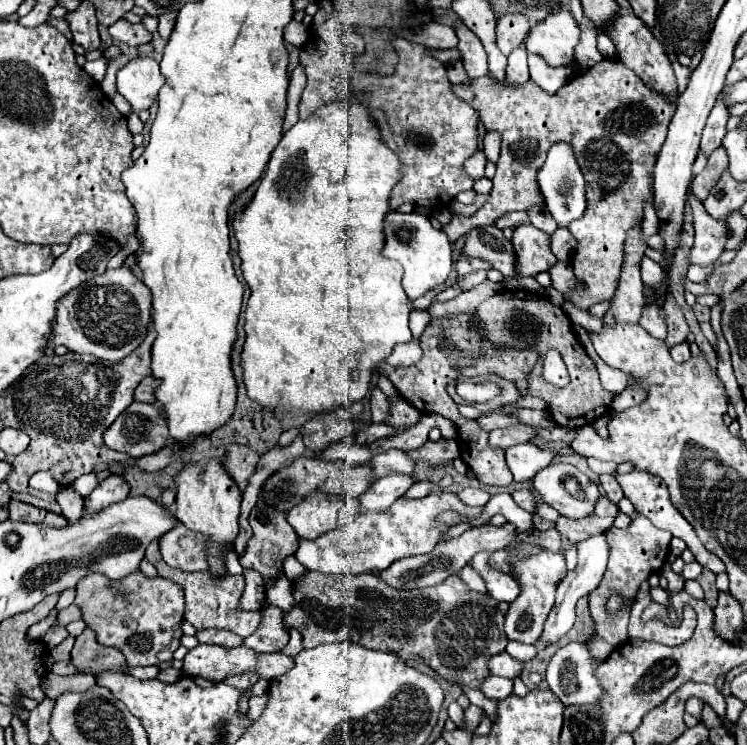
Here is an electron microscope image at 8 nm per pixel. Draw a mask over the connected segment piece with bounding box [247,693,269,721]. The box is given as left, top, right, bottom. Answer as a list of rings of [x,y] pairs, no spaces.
[[[265,693],[265,695],[261,695],[261,697],[253,697],[251,701],[249,701],[249,719],[251,721],[255,721],[255,719],[259,719],[259,715],[265,711],[265,707],[267,707],[267,699],[269,699],[269,695]]]

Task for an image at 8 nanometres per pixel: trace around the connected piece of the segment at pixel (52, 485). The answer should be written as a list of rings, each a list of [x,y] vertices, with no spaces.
[[[45,471],[45,473],[35,473],[35,475],[31,477],[31,481],[29,481],[29,487],[39,489],[39,491],[45,491],[45,493],[49,493],[49,495],[57,495],[57,491],[59,491],[59,485],[57,485],[57,481],[51,477],[49,471]]]

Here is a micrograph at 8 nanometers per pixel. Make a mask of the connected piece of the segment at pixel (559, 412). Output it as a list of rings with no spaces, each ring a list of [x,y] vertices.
[[[511,289],[509,293],[503,291],[503,293],[497,293],[497,295],[489,297],[487,301],[483,301],[483,305],[479,305],[479,309],[477,309],[477,317],[485,323],[487,331],[503,345],[517,347],[517,349],[539,347],[541,361],[549,349],[557,349],[561,353],[561,357],[569,369],[571,383],[567,387],[555,387],[555,385],[547,383],[543,379],[543,363],[537,363],[529,375],[529,391],[527,391],[529,395],[535,395],[535,397],[541,397],[547,401],[547,407],[553,415],[553,419],[557,423],[561,419],[561,427],[577,429],[583,425],[591,425],[595,419],[599,419],[603,413],[609,411],[609,407],[613,403],[613,395],[603,391],[603,387],[599,383],[599,373],[597,373],[593,361],[583,351],[581,343],[577,341],[573,325],[561,307],[555,307],[553,303],[549,303],[549,299],[531,295],[523,289]]]

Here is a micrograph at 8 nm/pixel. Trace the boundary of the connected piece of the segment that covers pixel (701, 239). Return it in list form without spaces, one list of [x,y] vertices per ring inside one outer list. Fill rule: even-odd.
[[[689,193],[689,205],[697,221],[697,241],[691,249],[691,263],[711,265],[725,249],[725,241],[731,237],[731,231],[725,221],[715,221],[707,215],[701,201],[695,201]]]

